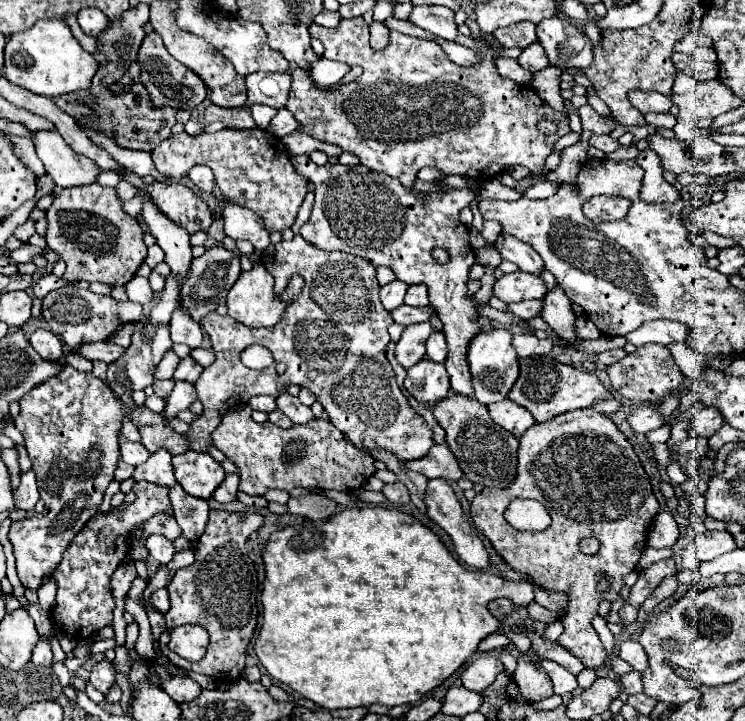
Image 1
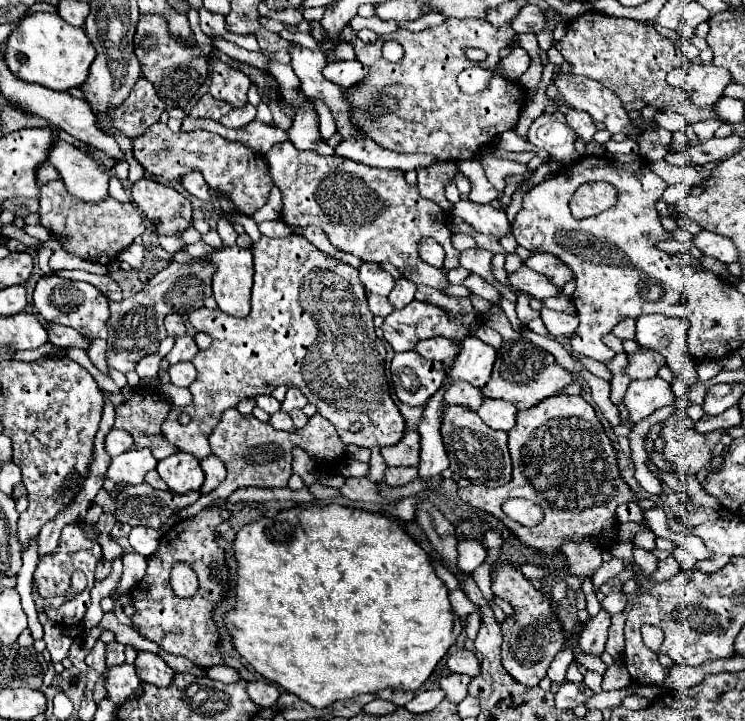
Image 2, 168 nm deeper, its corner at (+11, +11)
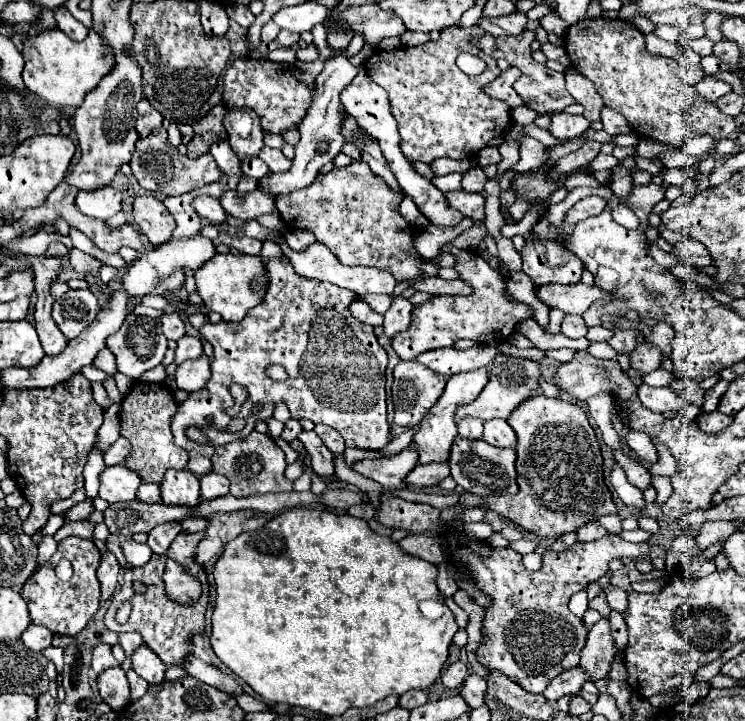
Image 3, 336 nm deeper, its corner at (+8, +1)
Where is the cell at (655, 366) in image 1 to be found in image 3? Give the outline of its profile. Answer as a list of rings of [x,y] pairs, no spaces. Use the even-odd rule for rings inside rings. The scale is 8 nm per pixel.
[[[660,367],[660,369],[652,371],[652,373],[648,373],[642,381],[648,383],[648,385],[652,385],[652,387],[668,387],[674,379],[676,379],[674,373],[670,373],[670,371],[666,371],[666,369]]]

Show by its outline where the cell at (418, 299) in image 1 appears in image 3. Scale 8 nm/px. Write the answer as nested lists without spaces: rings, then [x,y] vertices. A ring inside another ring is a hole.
[[[400,295],[394,299],[394,303],[392,303],[392,307],[386,311],[384,323],[382,323],[386,337],[394,337],[396,333],[402,333],[402,331],[408,329],[412,307],[414,307],[414,305],[412,305],[408,299],[400,297]]]

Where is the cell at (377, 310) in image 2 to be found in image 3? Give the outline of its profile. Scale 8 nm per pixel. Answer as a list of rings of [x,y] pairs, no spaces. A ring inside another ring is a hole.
[[[358,299],[358,301],[352,301],[350,303],[350,307],[348,307],[348,311],[350,311],[350,315],[354,317],[354,319],[358,319],[360,323],[366,323],[366,325],[372,325],[372,327],[376,327],[376,325],[382,325],[382,315],[378,315],[378,313],[374,313],[372,309],[370,309],[370,305],[368,303],[364,303],[362,299]]]

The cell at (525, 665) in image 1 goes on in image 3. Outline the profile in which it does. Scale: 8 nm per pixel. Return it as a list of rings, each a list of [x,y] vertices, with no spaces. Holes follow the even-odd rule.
[[[382,495],[380,513],[376,513],[376,519],[390,529],[398,525],[404,531],[440,537],[444,541],[448,559],[454,565],[460,565],[474,585],[492,601],[484,609],[484,643],[476,649],[480,665],[486,671],[500,671],[530,693],[542,693],[556,675],[576,667],[580,661],[580,651],[586,643],[588,629],[582,619],[570,613],[570,597],[586,589],[588,583],[604,577],[612,559],[636,559],[650,551],[648,543],[628,543],[616,535],[606,535],[592,543],[576,541],[562,553],[546,551],[542,567],[538,571],[528,571],[522,565],[522,555],[514,549],[492,547],[486,541],[468,537],[464,531],[446,529],[440,519],[440,509],[432,505]]]

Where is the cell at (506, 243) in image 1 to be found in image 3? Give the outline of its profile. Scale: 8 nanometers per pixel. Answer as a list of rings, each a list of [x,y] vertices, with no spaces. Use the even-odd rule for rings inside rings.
[[[450,191],[446,193],[446,199],[452,207],[456,207],[464,217],[474,217],[476,223],[484,219],[484,197],[480,193],[468,193],[468,191]]]

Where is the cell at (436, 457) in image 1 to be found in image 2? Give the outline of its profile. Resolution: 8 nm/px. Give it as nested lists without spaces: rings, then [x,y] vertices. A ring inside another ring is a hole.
[[[405,431],[405,437],[393,445],[381,449],[387,467],[417,467],[421,453],[421,435],[417,431]]]

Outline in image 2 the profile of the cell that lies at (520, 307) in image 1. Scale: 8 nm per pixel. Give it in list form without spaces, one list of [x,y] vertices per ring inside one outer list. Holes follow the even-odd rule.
[[[469,275],[463,285],[469,287],[473,295],[479,295],[479,297],[491,301],[491,303],[499,303],[499,301],[501,301],[501,291],[497,291],[497,287],[493,287],[491,283],[487,283],[487,281],[485,281],[483,277],[479,277],[479,275]]]

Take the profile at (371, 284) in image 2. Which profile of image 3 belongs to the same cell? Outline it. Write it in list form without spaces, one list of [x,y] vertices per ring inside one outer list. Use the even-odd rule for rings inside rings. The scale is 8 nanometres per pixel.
[[[312,243],[308,245],[306,249],[302,251],[290,251],[288,253],[288,261],[290,265],[294,267],[294,271],[302,277],[310,277],[310,279],[318,279],[318,281],[328,281],[328,283],[334,283],[338,287],[344,287],[344,289],[350,289],[354,291],[358,297],[362,295],[368,295],[368,293],[392,293],[394,287],[396,287],[396,279],[392,273],[384,271],[384,269],[376,269],[376,267],[348,267],[348,265],[342,265],[338,261],[338,257],[328,249],[324,247],[322,243]]]

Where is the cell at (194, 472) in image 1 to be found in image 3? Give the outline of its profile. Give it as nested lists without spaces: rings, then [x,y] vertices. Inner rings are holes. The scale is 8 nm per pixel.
[[[170,469],[160,485],[164,505],[196,507],[200,503],[200,481],[190,471]]]

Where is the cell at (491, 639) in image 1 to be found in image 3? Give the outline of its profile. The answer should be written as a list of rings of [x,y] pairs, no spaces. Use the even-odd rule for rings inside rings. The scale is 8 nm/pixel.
[[[452,597],[446,598],[446,605],[450,608],[450,610],[454,613],[456,623],[459,627],[465,627],[468,622],[468,615],[463,609],[460,609],[458,605],[453,601]],[[465,624],[465,625],[462,625]]]

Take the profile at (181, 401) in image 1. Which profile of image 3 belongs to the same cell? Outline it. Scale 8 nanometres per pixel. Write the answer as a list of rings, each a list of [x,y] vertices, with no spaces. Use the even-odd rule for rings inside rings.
[[[200,355],[198,359],[188,359],[176,369],[176,383],[184,391],[200,391],[210,379],[210,357]]]

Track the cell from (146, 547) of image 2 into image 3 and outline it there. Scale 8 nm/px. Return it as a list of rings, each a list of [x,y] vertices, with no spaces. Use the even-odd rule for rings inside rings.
[[[132,539],[122,541],[122,553],[126,557],[126,561],[134,567],[134,565],[144,565],[148,563],[148,559],[152,557],[152,549],[146,543],[136,543]]]

